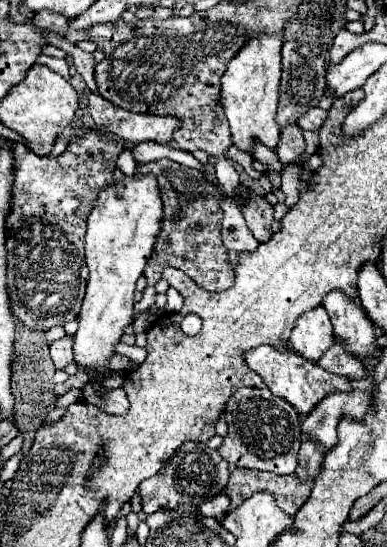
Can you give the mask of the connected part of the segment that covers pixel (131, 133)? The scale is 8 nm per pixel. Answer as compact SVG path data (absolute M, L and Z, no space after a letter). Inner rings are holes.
M102 96L90 98L90 114L98 128L110 126L110 134L130 142L160 142L168 144L172 132L178 128L178 120L172 116L154 116L154 114L134 114L130 110L118 108Z

